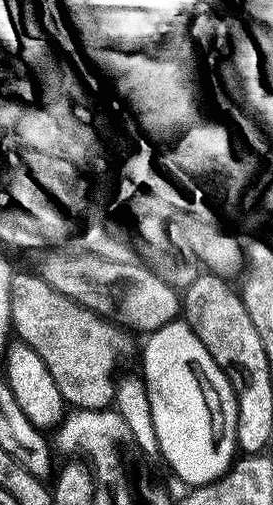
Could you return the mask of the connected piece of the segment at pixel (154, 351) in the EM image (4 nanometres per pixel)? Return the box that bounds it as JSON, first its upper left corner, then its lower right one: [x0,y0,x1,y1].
[141,319,239,487]

